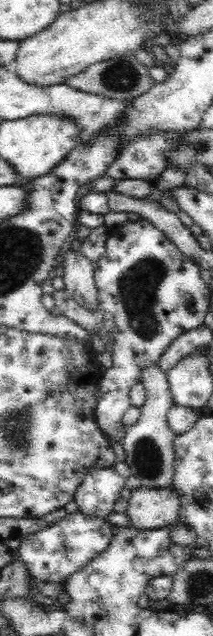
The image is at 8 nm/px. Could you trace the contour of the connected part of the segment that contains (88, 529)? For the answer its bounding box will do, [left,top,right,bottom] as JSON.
[19,512,113,582]

